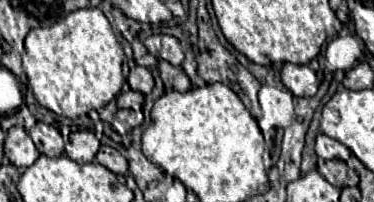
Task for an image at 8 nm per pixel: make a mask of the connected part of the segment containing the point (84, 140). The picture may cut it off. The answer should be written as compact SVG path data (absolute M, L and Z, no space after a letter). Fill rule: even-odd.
M77 130L71 132L69 142L65 144L65 154L75 160L77 164L87 164L95 160L95 154L99 150L99 140L89 130Z

